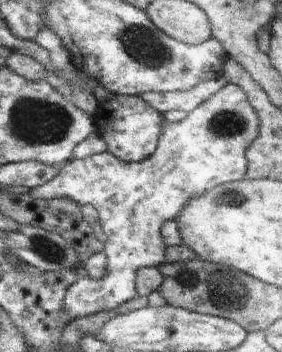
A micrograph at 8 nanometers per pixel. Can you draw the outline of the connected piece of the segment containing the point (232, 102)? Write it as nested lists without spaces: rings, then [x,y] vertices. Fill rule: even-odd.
[[[236,84],[225,85],[208,101],[194,108],[184,119],[171,122],[164,119],[164,129],[158,137],[156,149],[150,157],[139,162],[125,162],[108,151],[84,157],[71,158],[59,166],[59,172],[52,181],[30,190],[34,199],[70,198],[78,205],[92,205],[98,211],[98,221],[106,235],[103,254],[106,255],[106,275],[100,279],[80,277],[69,285],[64,297],[64,309],[68,313],[68,321],[88,317],[102,311],[118,309],[119,305],[136,299],[136,273],[142,267],[158,266],[165,261],[162,225],[164,221],[176,220],[182,209],[194,201],[196,197],[208,193],[210,189],[228,182],[244,180],[247,161],[246,150],[260,133],[260,123],[254,107],[250,105],[246,93]]]

